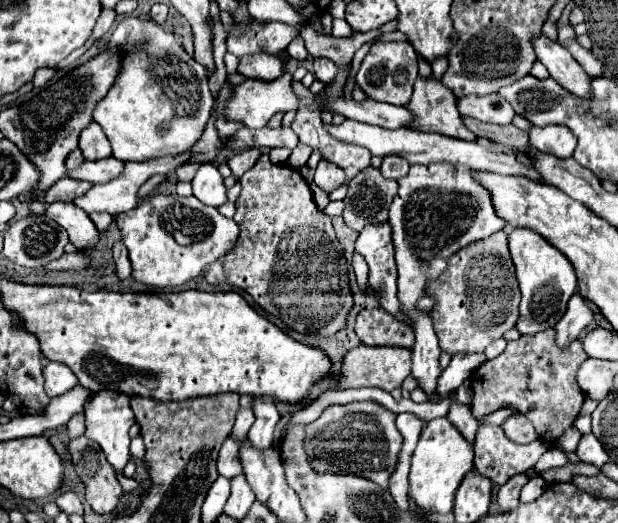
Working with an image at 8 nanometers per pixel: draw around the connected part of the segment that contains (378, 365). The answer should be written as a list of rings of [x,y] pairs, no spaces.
[[[357,346],[343,358],[343,374],[341,388],[361,388],[361,386],[377,386],[387,392],[401,388],[403,380],[411,374],[411,350],[399,346]]]

